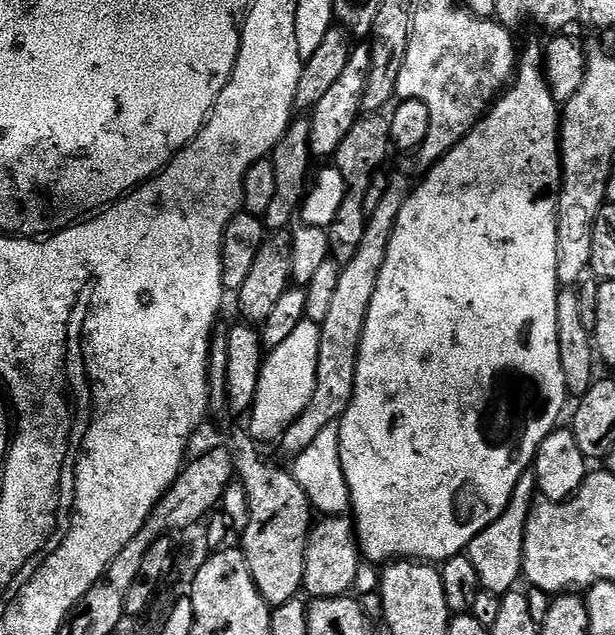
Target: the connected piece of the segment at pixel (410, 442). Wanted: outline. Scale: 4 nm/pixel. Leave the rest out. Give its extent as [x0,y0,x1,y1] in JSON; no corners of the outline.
[338,48,569,566]

